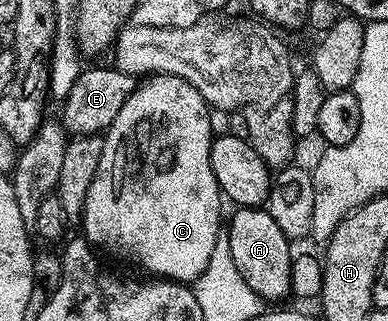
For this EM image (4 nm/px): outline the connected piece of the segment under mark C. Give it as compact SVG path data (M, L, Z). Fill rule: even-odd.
M152 74L136 86L133 94L125 101L125 105L121 105L121 113L117 113L117 117L103 135L103 162L97 165L93 185L89 185L89 193L85 197L85 209L81 216L84 231L82 234L92 247L100 252L108 251L111 255L120 255L123 259L132 259L133 262L139 263L141 270L148 271L146 273L148 276L170 279L188 285L194 284L205 269L205 265L209 265L209 257L213 257L213 245L221 233L221 227L219 227L221 192L211 164L213 130L211 131L210 114L212 115L212 112L209 110L207 102L201 97L201 93L197 93L197 89L193 89L193 85L189 85L189 81L176 75Z

